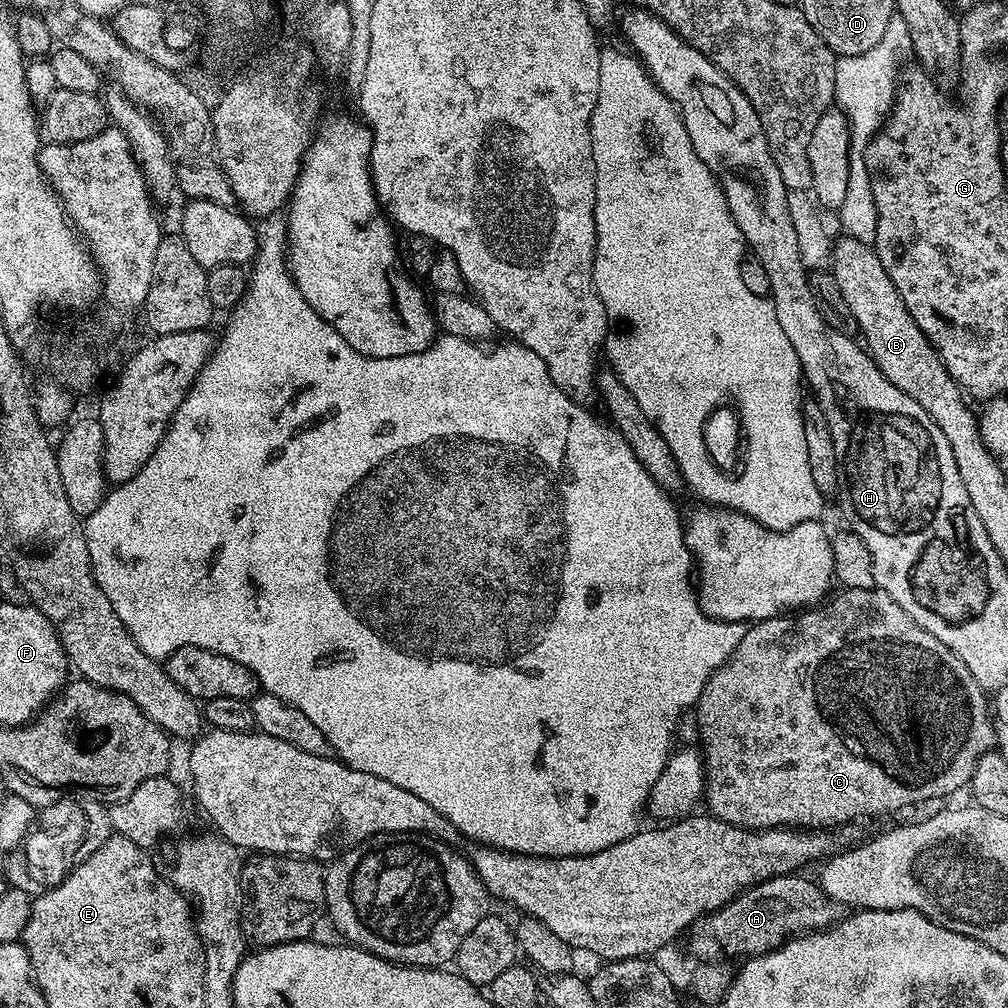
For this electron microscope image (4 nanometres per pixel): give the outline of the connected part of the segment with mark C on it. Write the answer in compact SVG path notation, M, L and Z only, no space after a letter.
M850 588L841 591L841 593L841 596L834 597L835 595L833 595L827 602L821 603L819 606L809 607L799 614L785 614L769 620L755 621L745 631L742 642L738 642L736 653L708 679L707 686L702 690L700 701L696 703L694 709L694 715L696 715L696 724L700 727L700 740L704 743L702 755L706 773L706 805L708 804L707 811L722 822L730 822L739 828L751 828L753 830L761 828L831 830L839 828L841 824L859 821L859 816L884 816L887 812L900 812L903 808L910 807L911 804L922 803L923 800L936 800L939 796L948 796L951 792L958 791L963 784L965 787L971 781L978 758L982 758L982 754L993 751L996 742L996 729L988 698L978 686L978 682L974 682L974 674L970 674L970 670L966 670L964 663L949 648L942 646L942 642L938 642L938 638L934 638L934 634L922 630L922 626L918 626L918 622L914 622L914 618L910 618L910 614L906 614L906 610L902 610L902 606L898 606L898 602L894 602L894 598L890 598L885 592L876 588Z

